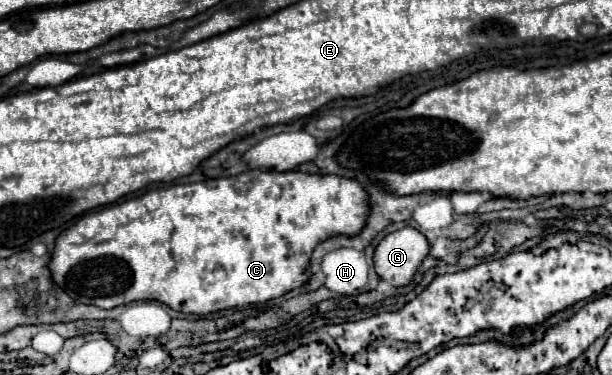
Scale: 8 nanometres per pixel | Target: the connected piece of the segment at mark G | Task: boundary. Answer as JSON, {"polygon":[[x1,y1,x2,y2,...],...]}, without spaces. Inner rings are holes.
{"polygon":[[405,226,381,240,375,250,375,270,381,280,393,286,407,286,429,252,429,240,417,228]]}

